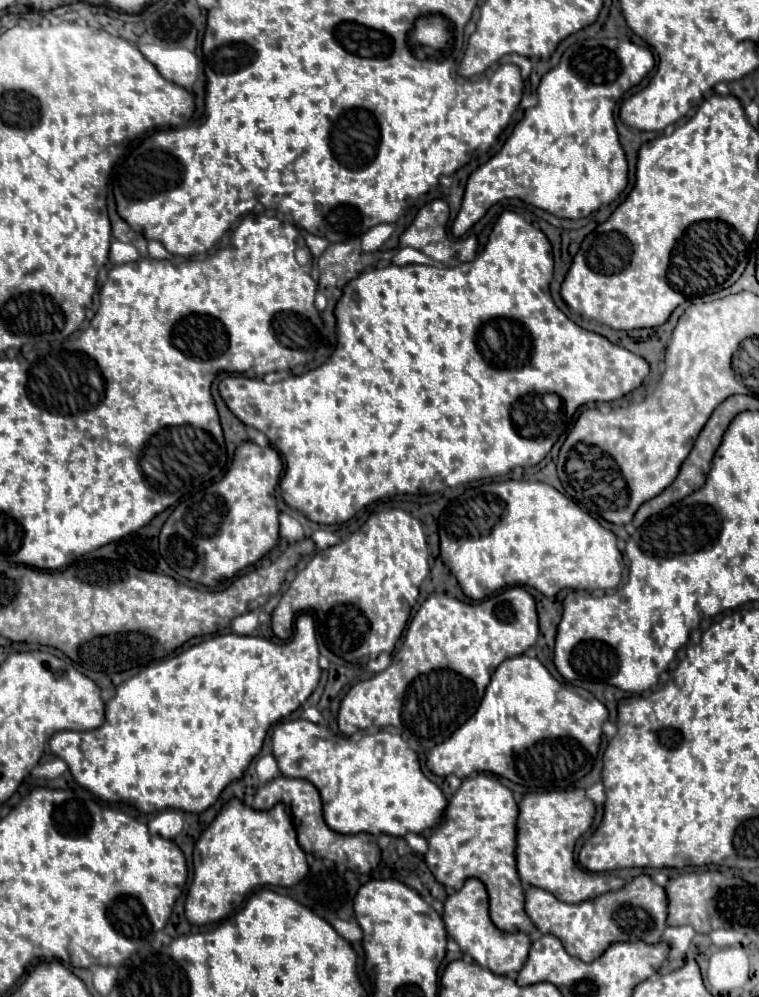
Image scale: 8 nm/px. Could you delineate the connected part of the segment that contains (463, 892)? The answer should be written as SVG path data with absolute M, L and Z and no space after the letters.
M469 878L461 890L447 896L443 920L447 926L447 934L459 944L459 948L465 954L473 956L473 960L479 966L483 966L495 974L511 974L511 972L519 972L523 968L523 964L527 960L529 944L531 944L529 936L525 936L523 932L509 934L509 932L503 932L493 926L493 922L489 918L487 888L481 880Z

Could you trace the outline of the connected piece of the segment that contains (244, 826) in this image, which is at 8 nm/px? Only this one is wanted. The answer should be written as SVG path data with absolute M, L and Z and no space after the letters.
M233 798L195 844L193 879L185 902L186 918L197 926L225 920L243 906L255 888L289 888L299 884L307 872L307 858L297 844L291 810L285 804L275 804L269 812L257 812Z

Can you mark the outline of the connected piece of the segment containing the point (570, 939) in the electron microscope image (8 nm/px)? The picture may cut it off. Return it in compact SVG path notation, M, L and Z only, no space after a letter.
M645 874L617 892L607 892L581 904L565 904L541 888L529 888L525 892L525 912L541 934L557 936L571 956L593 962L615 942L661 942L661 934L667 928L667 894Z

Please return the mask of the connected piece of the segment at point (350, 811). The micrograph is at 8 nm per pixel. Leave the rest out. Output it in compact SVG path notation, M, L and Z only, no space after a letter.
M289 720L279 722L273 728L273 756L279 764L283 776L309 780L321 794L323 816L331 830L339 834L367 832L373 836L389 834L403 838L405 834L423 834L427 828L435 828L443 822L447 798L441 788L433 784L421 770L419 756L409 748L409 744L399 734L377 732L373 736L363 736L361 740L351 740L347 736L337 736L321 724L309 720Z

